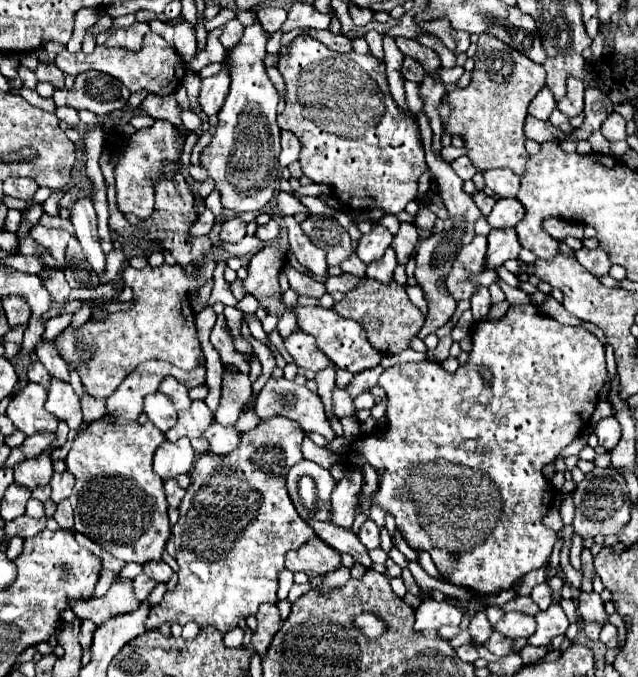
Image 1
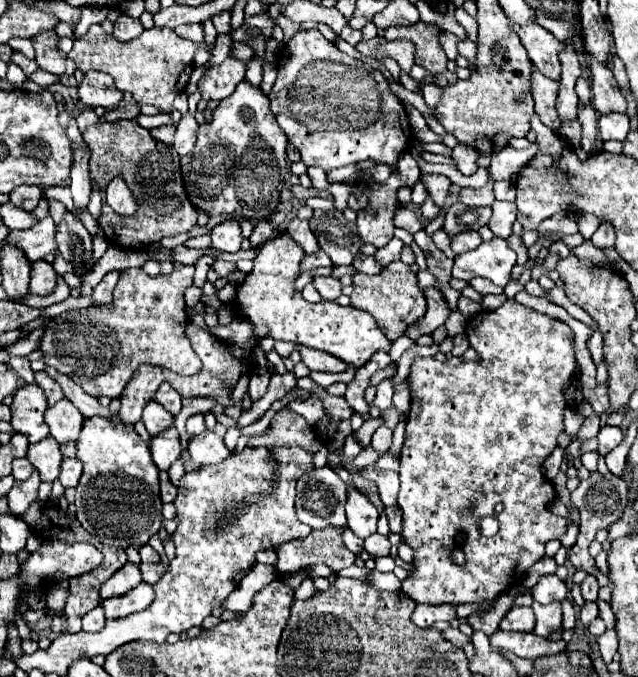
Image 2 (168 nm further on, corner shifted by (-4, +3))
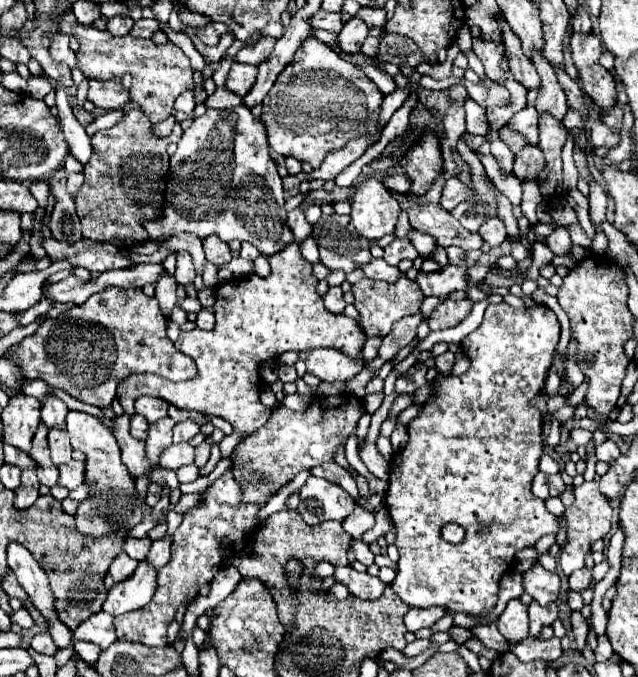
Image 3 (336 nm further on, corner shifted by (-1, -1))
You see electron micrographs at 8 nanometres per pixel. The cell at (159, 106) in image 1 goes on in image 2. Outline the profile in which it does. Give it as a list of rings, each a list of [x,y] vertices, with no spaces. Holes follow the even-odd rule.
[[[136,103],[108,110],[107,113],[100,117],[100,121],[119,121],[123,119],[134,119],[139,115],[139,107]]]

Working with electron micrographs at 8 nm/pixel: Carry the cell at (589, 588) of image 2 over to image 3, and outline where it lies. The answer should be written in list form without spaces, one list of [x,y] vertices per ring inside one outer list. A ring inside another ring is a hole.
[[[584,567],[582,571],[574,571],[574,575],[570,575],[570,589],[584,591],[590,585],[590,579],[592,579],[592,571],[588,567]]]

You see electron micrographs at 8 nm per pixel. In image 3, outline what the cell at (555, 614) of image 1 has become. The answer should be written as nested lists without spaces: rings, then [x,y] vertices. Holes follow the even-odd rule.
[[[532,601],[528,605],[528,615],[530,615],[530,635],[536,637],[542,627],[552,625],[556,621],[558,609],[556,609],[556,603],[548,603],[542,607],[536,601]]]

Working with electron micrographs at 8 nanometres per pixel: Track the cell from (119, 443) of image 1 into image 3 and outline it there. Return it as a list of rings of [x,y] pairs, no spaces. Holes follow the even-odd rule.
[[[70,409],[66,415],[68,435],[74,449],[86,455],[86,483],[90,485],[90,497],[80,503],[76,515],[76,527],[84,535],[104,537],[122,527],[136,527],[142,521],[142,501],[136,499],[134,477],[126,471],[126,465],[120,461],[120,447],[112,435],[112,431],[102,425],[98,419],[84,411]]]

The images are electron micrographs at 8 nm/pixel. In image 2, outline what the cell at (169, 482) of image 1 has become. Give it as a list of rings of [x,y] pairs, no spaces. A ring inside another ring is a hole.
[[[159,473],[159,479],[161,479],[161,501],[173,503],[173,499],[177,497],[177,487],[169,481],[167,473]]]

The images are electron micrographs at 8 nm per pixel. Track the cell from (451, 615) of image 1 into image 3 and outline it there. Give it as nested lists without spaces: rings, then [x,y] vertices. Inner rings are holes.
[[[428,607],[428,609],[410,609],[404,617],[404,623],[408,627],[408,631],[416,633],[422,627],[432,627],[438,619],[442,619],[446,615],[444,607]]]

